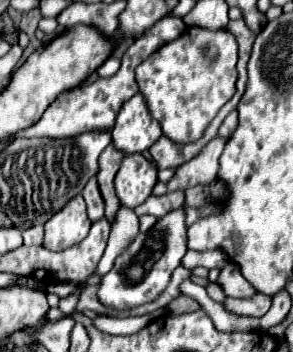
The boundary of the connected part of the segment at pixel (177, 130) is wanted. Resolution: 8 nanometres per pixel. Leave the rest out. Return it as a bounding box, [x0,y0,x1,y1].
[136,27,238,143]

